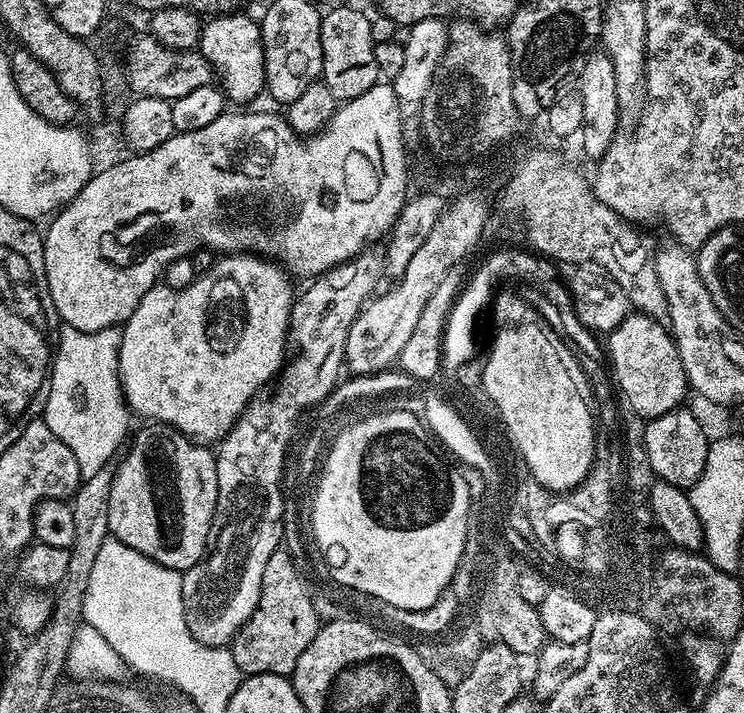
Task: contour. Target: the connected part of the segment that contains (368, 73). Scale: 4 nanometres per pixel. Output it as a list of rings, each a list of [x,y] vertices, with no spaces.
[[[332,8],[320,18],[322,34],[322,82],[338,102],[353,100],[366,90],[377,87],[380,72],[375,65],[372,24],[364,12],[356,8]]]

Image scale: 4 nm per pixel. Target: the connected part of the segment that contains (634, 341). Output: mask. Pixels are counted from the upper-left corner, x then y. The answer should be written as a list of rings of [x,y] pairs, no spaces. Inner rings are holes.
[[[629,314],[615,330],[607,333],[606,356],[610,361],[611,375],[616,375],[615,387],[620,387],[627,407],[644,420],[653,420],[673,412],[685,403],[684,395],[688,396],[690,392],[686,370],[671,331],[661,321],[652,320],[649,316]]]

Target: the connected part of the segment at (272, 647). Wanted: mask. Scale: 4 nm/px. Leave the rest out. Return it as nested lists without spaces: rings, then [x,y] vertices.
[[[278,550],[270,554],[270,562],[266,562],[266,570],[262,570],[262,590],[258,598],[258,606],[251,618],[240,627],[239,634],[233,638],[230,651],[234,662],[238,662],[244,676],[257,676],[258,674],[274,674],[275,676],[291,677],[292,671],[298,666],[298,658],[302,658],[302,650],[310,646],[316,637],[318,619],[316,608],[312,605],[312,596],[292,561],[292,556],[285,550]]]

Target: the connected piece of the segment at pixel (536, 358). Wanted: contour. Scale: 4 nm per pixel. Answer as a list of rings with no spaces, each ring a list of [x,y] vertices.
[[[520,324],[520,328],[508,328],[508,332],[494,332],[492,349],[486,352],[483,394],[492,399],[491,407],[504,421],[506,432],[512,435],[524,464],[533,481],[557,494],[567,494],[577,489],[587,479],[595,458],[597,425],[594,414],[584,411],[584,405],[576,395],[572,381],[557,359],[556,351],[549,343],[549,331],[544,324],[532,328],[532,324]]]

